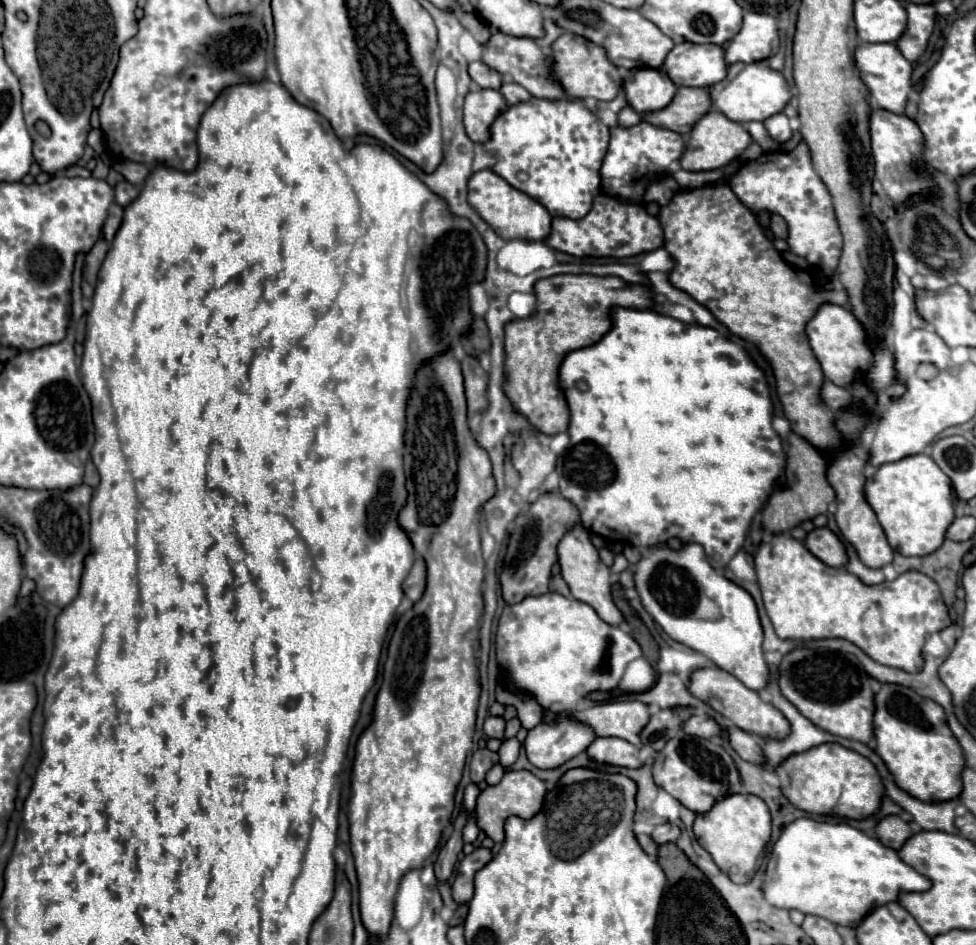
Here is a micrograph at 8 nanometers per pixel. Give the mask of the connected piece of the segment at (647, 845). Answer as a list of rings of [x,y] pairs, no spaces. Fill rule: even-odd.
[[[637,835],[637,841],[639,841],[641,849],[643,849],[651,859],[657,859],[657,843],[655,843],[649,835]]]

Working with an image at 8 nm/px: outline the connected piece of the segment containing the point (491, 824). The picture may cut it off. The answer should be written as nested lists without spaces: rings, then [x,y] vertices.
[[[507,771],[499,785],[487,787],[477,799],[477,825],[495,841],[503,843],[505,839],[505,821],[515,815],[521,819],[531,819],[543,807],[543,799],[547,795],[547,785],[531,775],[529,771]]]

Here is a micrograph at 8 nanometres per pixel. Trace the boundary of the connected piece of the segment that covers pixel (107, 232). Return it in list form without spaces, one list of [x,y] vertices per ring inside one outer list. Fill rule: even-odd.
[[[113,203],[111,209],[109,209],[109,215],[107,215],[107,221],[105,221],[105,225],[103,225],[103,239],[105,239],[107,243],[113,241],[117,229],[119,229],[119,225],[121,225],[121,221],[123,221],[123,207],[119,207],[117,203]]]

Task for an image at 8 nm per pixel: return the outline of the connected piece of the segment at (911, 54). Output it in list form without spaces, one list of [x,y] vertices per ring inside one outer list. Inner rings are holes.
[[[909,3],[905,9],[907,9],[907,29],[895,45],[899,47],[903,57],[907,57],[907,61],[917,61],[917,57],[925,51],[929,35],[933,31],[935,9],[933,5],[915,5],[915,3]]]

